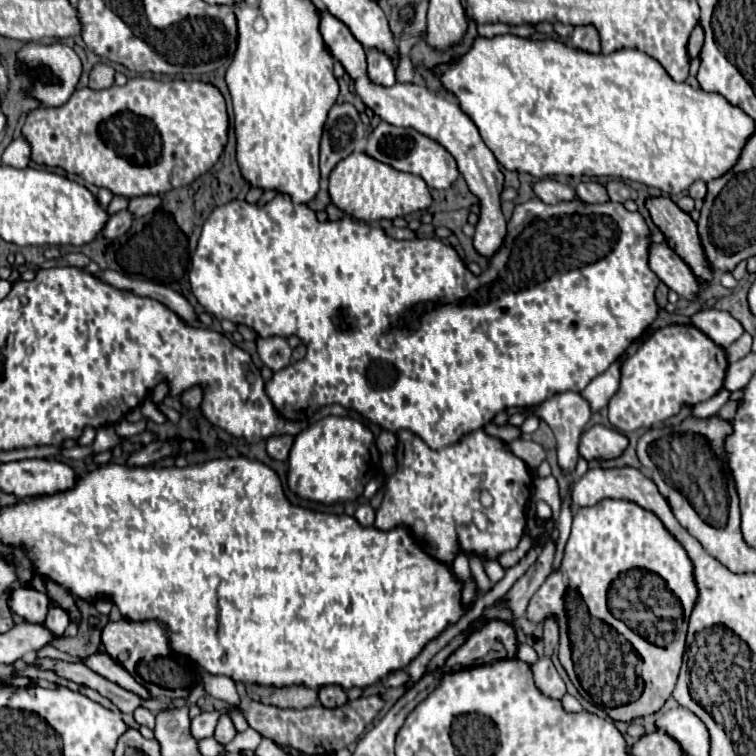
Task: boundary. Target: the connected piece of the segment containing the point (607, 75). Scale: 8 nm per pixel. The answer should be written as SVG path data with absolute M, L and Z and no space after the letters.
M502 34L502 36L494 36L494 38L476 36L472 48L466 54L458 56L452 62L434 66L432 72L442 82L442 86L450 94L456 96L460 108L478 126L482 140L494 152L498 164L512 172L528 172L534 178L548 178L548 176L558 176L558 174L564 174L564 176L612 176L612 178L634 180L634 182L658 188L664 194L680 194L682 190L690 188L690 184L694 180L708 182L708 180L718 178L724 172L728 172L736 164L744 142L754 132L752 118L746 116L740 108L728 104L726 98L722 98L720 94L708 94L702 90L694 90L692 86L688 86L684 82L682 84L674 82L654 58L650 58L638 50L618 50L612 54L584 54L584 50L572 50L572 46L566 46L564 42L552 40L552 38L530 40L530 38L520 38L514 34Z

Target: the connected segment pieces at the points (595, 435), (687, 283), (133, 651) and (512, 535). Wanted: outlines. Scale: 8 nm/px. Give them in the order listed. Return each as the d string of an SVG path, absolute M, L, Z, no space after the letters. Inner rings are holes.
M596 424L580 438L580 456L590 460L614 460L628 448L628 438L622 432Z
M650 242L650 268L652 272L674 292L678 292L680 296L692 300L694 294L700 290L700 284L696 282L692 270L682 262L682 258L668 248L666 244L656 244Z
M156 620L108 622L102 630L102 644L104 650L130 674L136 672L142 658L168 656L172 652L166 630Z
M479 429L464 434L458 442L442 450L434 450L410 430L400 430L396 432L396 436L398 436L398 448L396 448L398 468L386 482L386 494L382 506L376 510L376 522L374 522L376 528L392 530L396 526L408 526L414 540L424 550L428 550L428 554L436 556L446 564L452 564L458 548L466 552L474 552L480 558L486 556L496 560L500 552L514 550L518 546L522 530L526 526L526 509L530 502L532 474L520 458L508 452L504 441L487 435L484 429ZM480 488L486 488L494 498L494 504L490 508L484 508L480 504ZM474 510L484 512L488 518L488 528L484 532L480 532L472 520Z

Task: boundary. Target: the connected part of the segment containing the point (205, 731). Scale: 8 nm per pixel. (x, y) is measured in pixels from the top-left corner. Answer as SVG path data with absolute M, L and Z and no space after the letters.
M200 712L194 720L192 720L192 736L196 736L198 740L208 738L214 734L216 722L218 722L218 712Z

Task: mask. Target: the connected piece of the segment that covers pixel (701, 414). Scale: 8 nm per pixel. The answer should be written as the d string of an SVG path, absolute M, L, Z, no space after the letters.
M722 388L714 398L706 400L706 402L702 402L702 404L696 404L696 406L692 408L692 414L690 414L690 416L694 416L694 418L708 418L708 416L716 414L716 412L720 410L720 406L728 402L728 396L730 396L730 392Z

